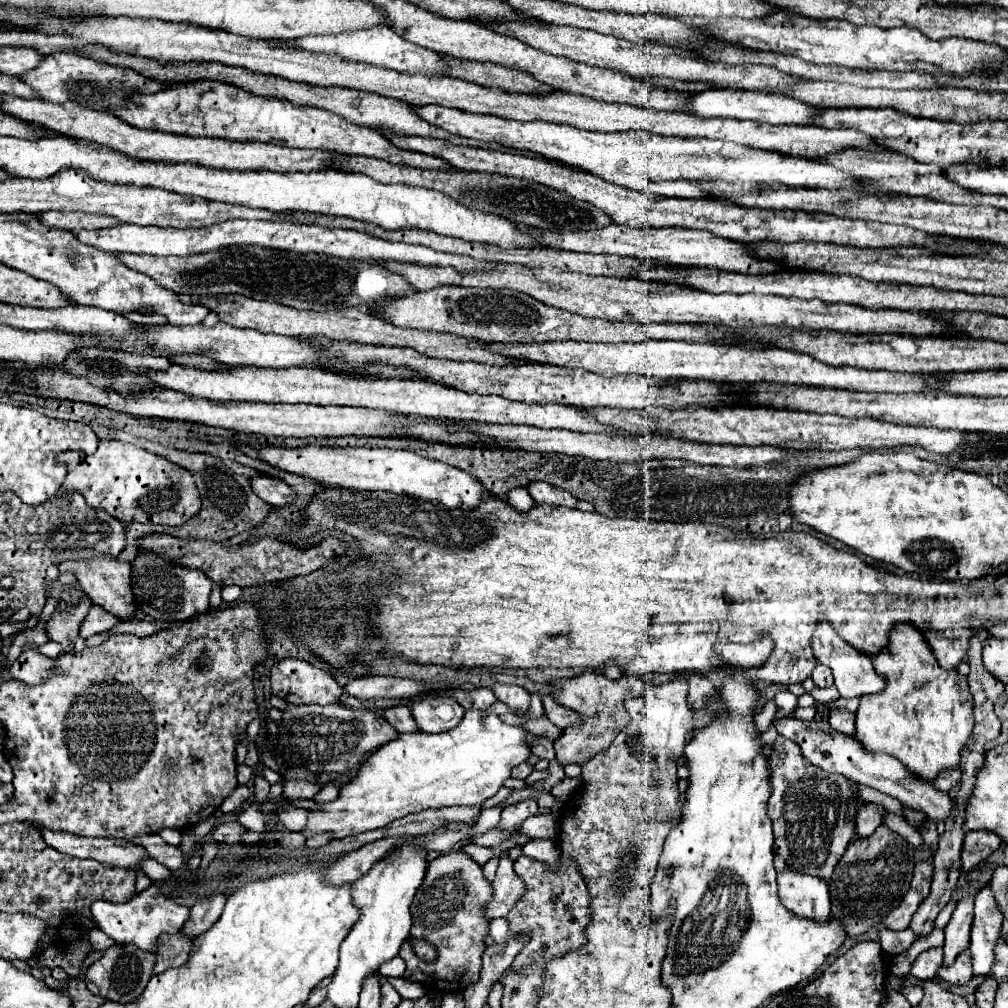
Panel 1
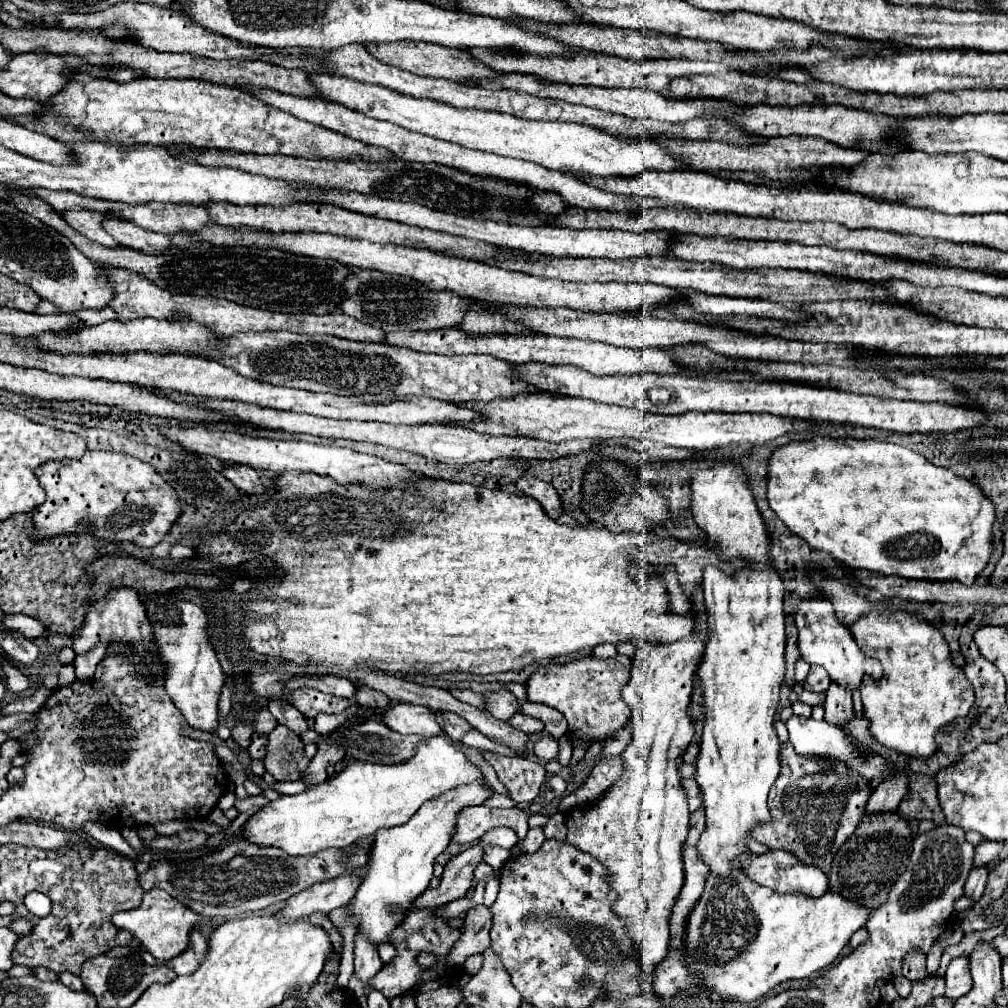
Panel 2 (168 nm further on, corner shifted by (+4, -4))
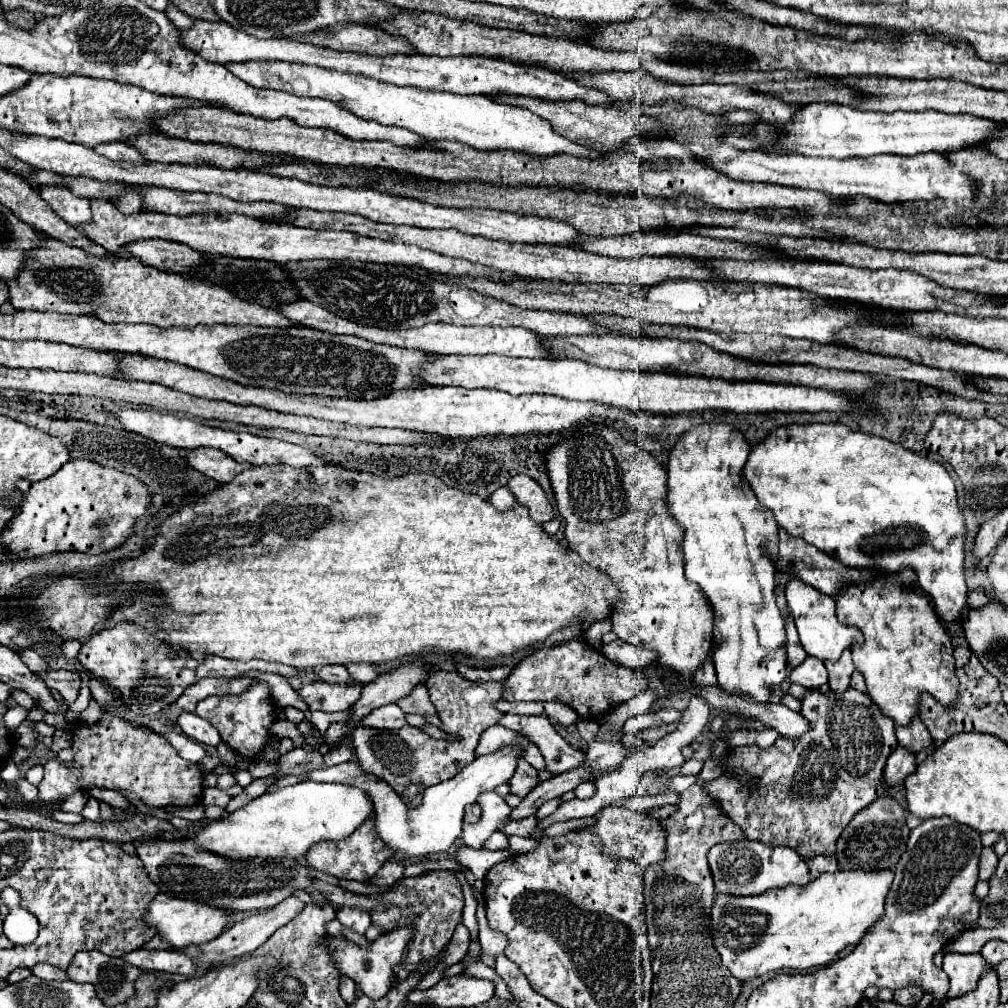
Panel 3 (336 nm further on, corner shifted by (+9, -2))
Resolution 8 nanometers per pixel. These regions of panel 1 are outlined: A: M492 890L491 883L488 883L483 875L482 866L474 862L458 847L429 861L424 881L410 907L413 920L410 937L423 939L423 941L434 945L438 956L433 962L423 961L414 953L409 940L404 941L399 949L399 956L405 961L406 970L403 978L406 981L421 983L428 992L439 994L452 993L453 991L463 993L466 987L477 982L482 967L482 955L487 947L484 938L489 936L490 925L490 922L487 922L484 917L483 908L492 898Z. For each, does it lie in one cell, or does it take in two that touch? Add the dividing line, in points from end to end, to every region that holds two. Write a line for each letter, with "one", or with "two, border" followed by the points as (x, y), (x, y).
A: one

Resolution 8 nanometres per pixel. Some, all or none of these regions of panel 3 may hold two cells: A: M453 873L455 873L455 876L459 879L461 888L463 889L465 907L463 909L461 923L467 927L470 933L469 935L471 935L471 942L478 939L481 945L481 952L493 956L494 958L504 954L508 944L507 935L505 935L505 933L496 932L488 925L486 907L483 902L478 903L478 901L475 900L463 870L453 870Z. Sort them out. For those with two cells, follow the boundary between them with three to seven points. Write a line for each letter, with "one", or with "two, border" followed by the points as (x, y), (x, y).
A: two, border (479, 903), (475, 910), (478, 938)

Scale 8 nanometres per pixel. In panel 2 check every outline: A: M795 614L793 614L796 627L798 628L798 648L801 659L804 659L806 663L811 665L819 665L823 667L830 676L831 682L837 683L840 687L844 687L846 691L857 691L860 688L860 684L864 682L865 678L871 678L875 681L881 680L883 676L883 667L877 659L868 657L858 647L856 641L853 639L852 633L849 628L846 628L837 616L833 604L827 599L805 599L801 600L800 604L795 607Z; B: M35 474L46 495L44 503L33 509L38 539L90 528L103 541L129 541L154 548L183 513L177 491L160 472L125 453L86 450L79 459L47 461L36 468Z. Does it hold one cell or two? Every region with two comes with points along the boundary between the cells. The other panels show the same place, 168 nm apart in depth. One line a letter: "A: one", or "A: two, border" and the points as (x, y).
A: one
B: one

